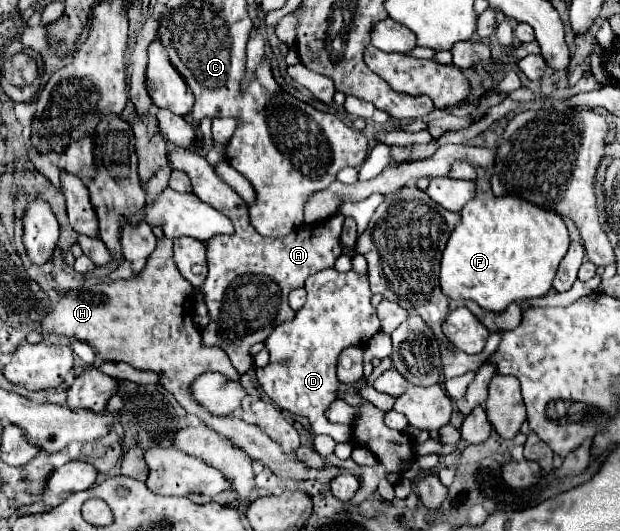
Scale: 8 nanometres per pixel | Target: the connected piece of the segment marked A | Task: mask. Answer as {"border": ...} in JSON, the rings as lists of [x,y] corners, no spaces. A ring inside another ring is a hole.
{"border":[[[175,148],[169,152],[169,164],[175,170],[187,172],[193,192],[205,204],[225,214],[235,226],[231,236],[215,236],[205,244],[209,274],[201,288],[205,292],[211,322],[201,336],[203,344],[223,348],[239,374],[245,374],[251,368],[251,364],[247,364],[251,360],[249,348],[255,342],[265,342],[277,324],[295,318],[295,310],[287,302],[289,292],[301,288],[311,274],[333,268],[335,260],[343,254],[341,226],[345,218],[335,214],[315,226],[301,224],[285,238],[267,238],[251,226],[247,204],[215,174],[213,166],[209,166],[203,156],[185,148]]]}

